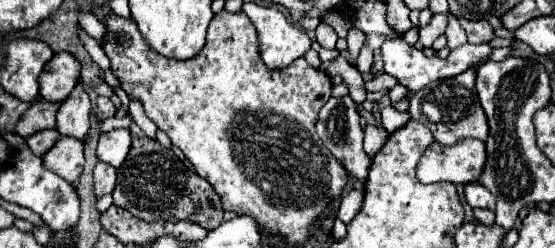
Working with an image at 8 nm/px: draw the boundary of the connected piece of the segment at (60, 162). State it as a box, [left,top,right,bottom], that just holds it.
[44,136,84,182]

